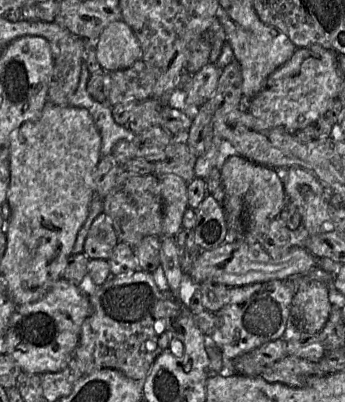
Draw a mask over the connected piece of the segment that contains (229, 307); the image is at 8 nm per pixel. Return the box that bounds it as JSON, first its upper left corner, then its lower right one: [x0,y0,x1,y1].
[211,280,297,361]

